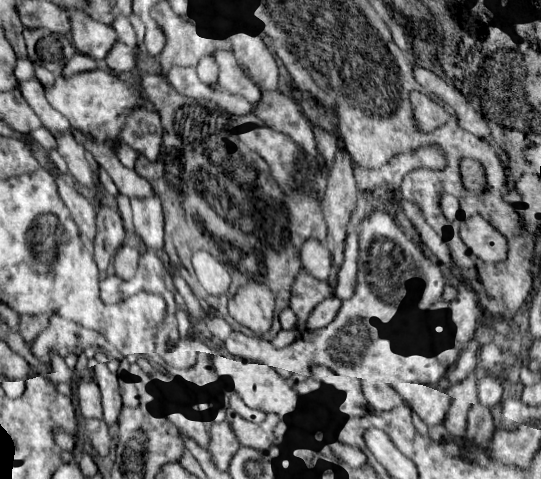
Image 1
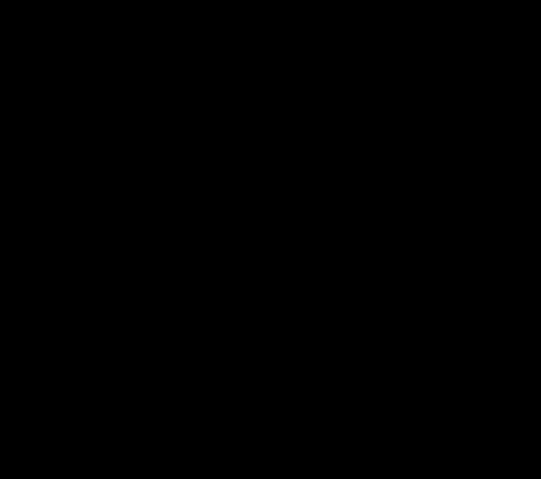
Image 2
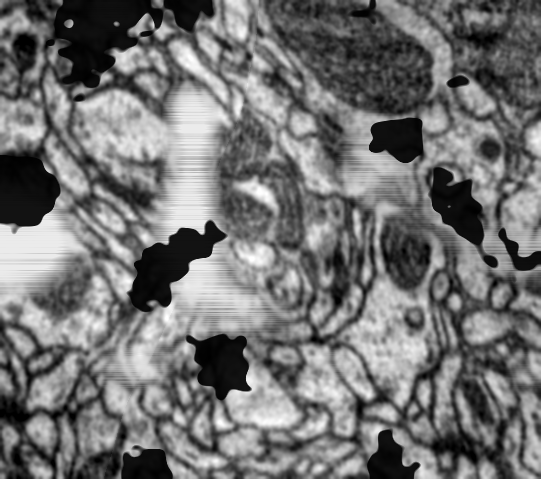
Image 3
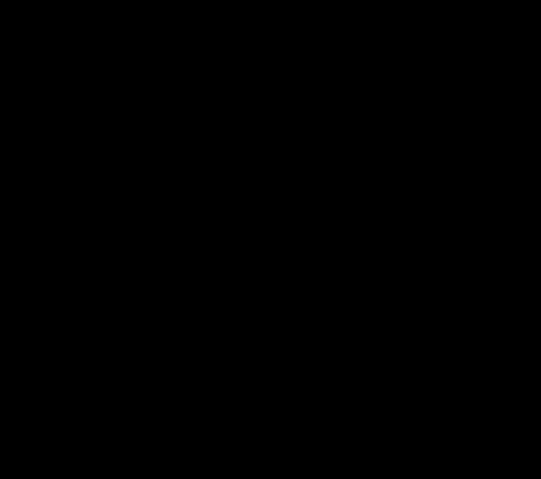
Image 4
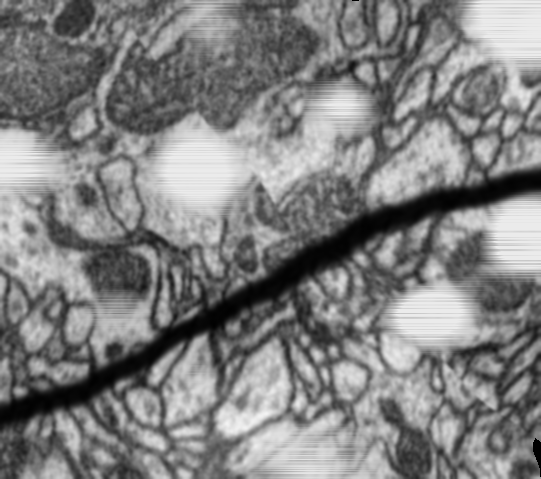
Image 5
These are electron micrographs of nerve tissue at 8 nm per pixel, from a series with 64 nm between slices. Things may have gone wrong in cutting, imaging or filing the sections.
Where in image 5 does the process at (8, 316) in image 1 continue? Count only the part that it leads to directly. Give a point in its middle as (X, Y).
(526, 337)

